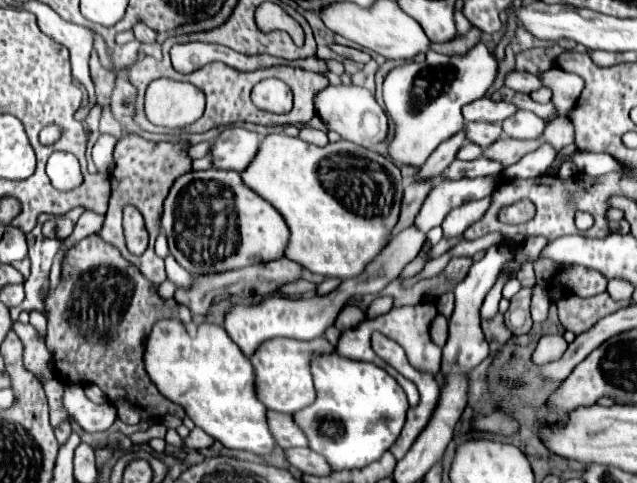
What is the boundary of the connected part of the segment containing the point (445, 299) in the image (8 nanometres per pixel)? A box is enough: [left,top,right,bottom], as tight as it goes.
[436,291,454,319]

